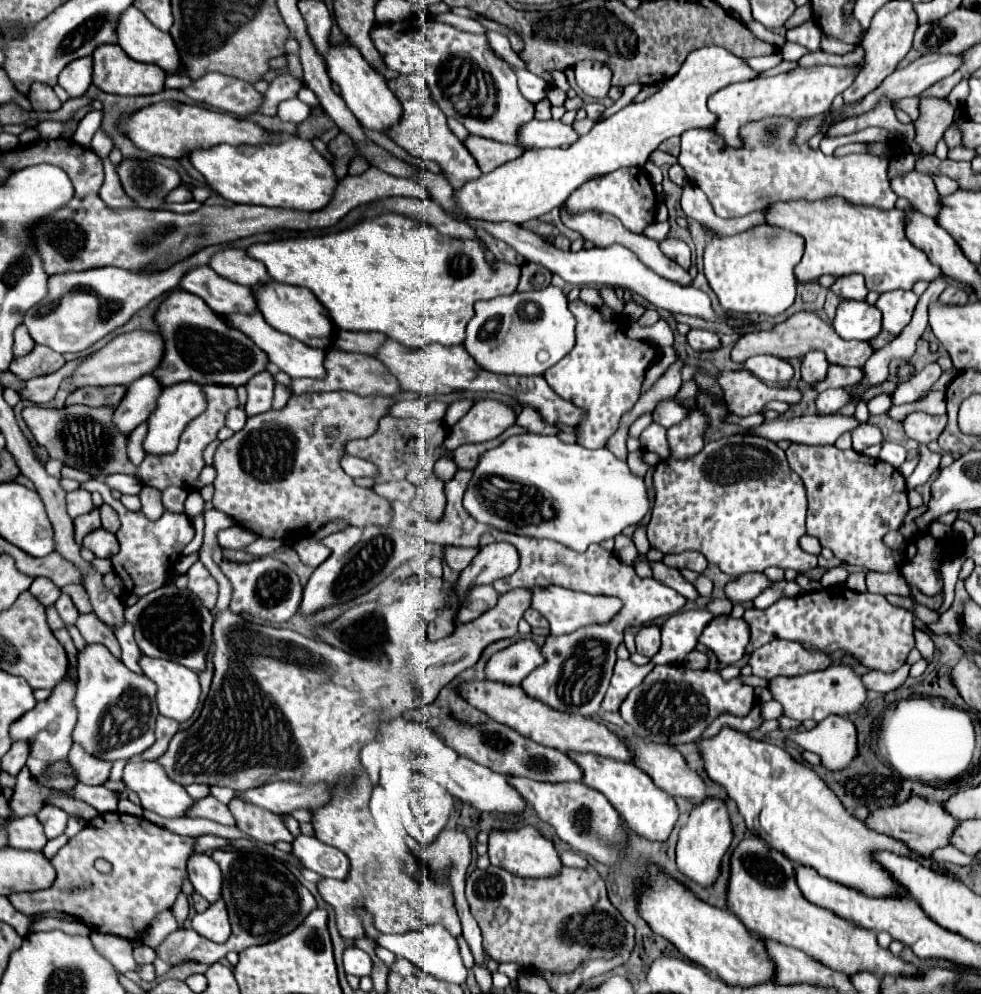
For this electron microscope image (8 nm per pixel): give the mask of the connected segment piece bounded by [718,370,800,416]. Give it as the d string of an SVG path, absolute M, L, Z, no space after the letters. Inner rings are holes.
M746 370L738 372L722 372L720 386L724 398L736 416L758 414L768 400L782 400L788 404L796 404L800 400L800 392L794 388L776 388L768 386Z

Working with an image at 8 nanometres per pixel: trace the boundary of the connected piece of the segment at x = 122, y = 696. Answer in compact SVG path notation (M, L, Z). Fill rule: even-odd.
M86 644L78 652L78 692L74 698L78 722L72 732L74 742L82 744L88 754L110 762L142 754L154 744L154 722L158 716L154 694L156 686L144 674L130 672L108 648ZM106 720L110 720L108 732L102 734Z

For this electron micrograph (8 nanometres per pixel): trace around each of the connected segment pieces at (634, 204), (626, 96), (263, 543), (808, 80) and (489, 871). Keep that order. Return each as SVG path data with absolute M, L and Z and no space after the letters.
M620 168L616 172L610 172L608 176L588 180L576 192L572 192L572 196L564 204L564 208L570 214L582 214L586 210L616 214L616 218L628 230L638 234L642 234L656 220L656 206L658 206L656 192L644 168Z
M638 84L626 86L626 88L624 88L624 92L622 92L622 96L618 98L618 102L614 102L610 108L606 108L606 110L604 110L604 114L602 114L600 118L596 118L596 122L602 122L602 120L606 120L606 118L614 116L614 114L616 114L618 110L622 110L624 106L628 106L628 104L634 100L634 96L640 92L640 88L642 88L642 86L638 86Z
M258 538L256 542L252 542L250 546L246 546L244 550L250 552L250 554L258 554L258 556L264 556L264 554L272 554L276 548L280 548L284 542L282 540L264 540L264 538Z
M812 66L812 68L794 68L786 74L770 76L770 78L756 78L746 82L736 82L708 98L708 110L718 116L718 122L710 128L716 132L728 146L740 148L740 128L744 124L764 120L768 116L784 116L790 120L812 118L824 114L836 94L844 92L858 70L850 68L834 68L834 66Z
M488 866L486 870L476 868L468 880L466 880L466 898L472 910L472 916L476 918L480 930L482 930L482 938L484 938L484 948L486 952L496 960L496 962L514 962L518 964L522 970L534 970L534 972L574 972L582 962L586 960L596 960L596 958L614 958L618 952L628 950L632 952L634 948L634 926L630 922L626 922L622 918L622 914L610 904L608 894L606 894L606 886L604 880L598 876L598 872L594 868L588 870L576 870L576 868L562 868L562 874L556 878L520 878L510 874L504 868L496 868L496 866Z

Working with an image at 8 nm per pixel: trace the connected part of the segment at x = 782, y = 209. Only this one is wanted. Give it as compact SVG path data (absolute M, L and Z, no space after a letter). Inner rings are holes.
M842 198L832 200L790 200L776 202L766 208L766 222L784 230L796 232L806 240L802 262L796 266L796 278L800 282L812 282L822 274L844 276L858 272L866 278L868 290L878 294L896 288L912 290L920 280L932 282L940 276L936 268L920 248L916 248L904 234L908 224L906 210L880 210L872 206L852 206Z

